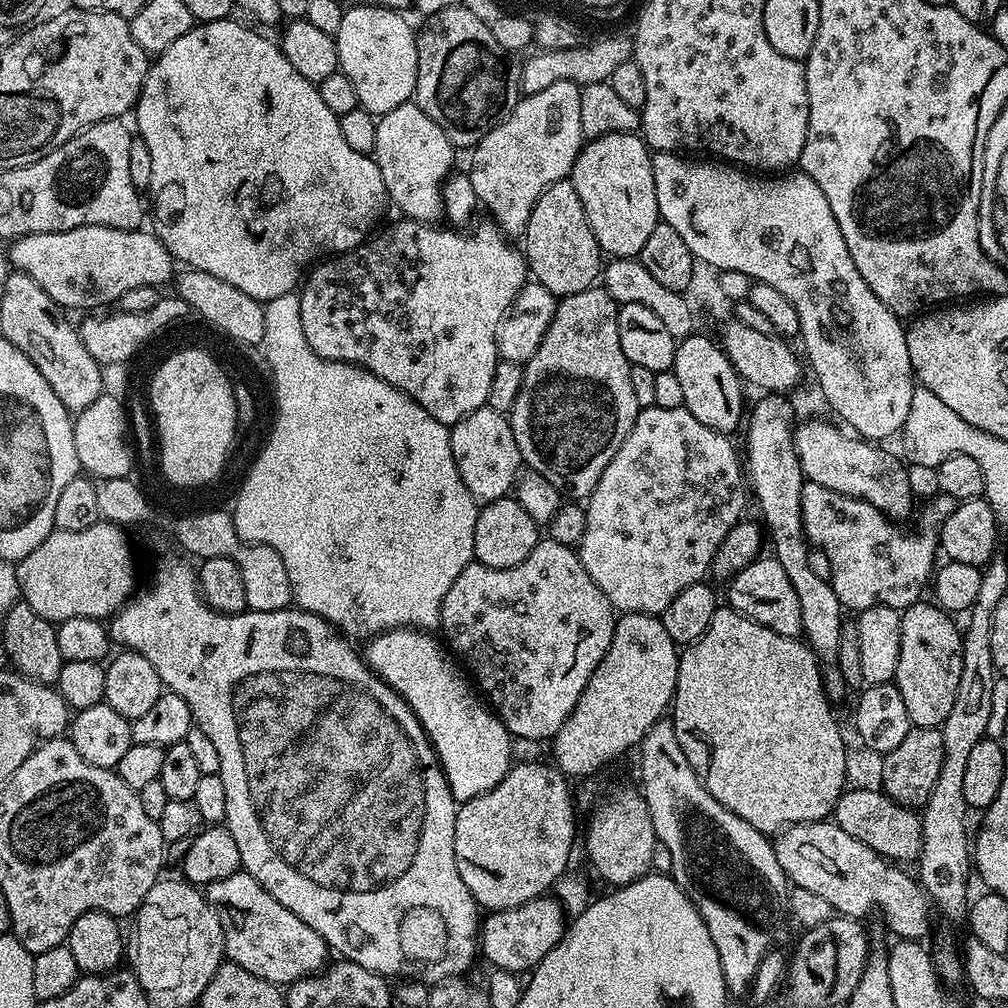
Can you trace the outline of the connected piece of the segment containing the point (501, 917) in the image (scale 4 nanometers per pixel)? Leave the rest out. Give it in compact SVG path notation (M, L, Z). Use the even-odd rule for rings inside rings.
M545 894L522 906L504 908L500 912L489 911L480 925L478 948L492 968L524 974L535 968L538 962L542 962L542 958L546 958L546 954L554 950L554 946L558 946L558 942L564 937L565 927L563 905L551 895Z

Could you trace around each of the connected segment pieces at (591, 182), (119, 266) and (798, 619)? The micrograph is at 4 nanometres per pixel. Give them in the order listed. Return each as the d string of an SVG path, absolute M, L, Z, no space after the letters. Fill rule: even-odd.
M615 132L589 139L581 147L570 179L574 190L578 190L578 198L582 198L582 210L586 210L590 230L594 230L594 238L601 253L608 258L639 257L642 246L646 246L651 232L654 231L654 226L661 223L658 198L654 190L652 158L643 139L636 132Z
M87 224L81 228L74 230L66 230L65 232L43 232L42 234L30 234L29 236L17 236L11 241L12 248L7 249L8 259L11 267L17 272L24 272L30 278L34 278L34 282L38 282L38 286L42 286L42 290L46 290L46 294L50 294L50 298L54 298L54 302L65 310L73 310L72 308L92 308L88 310L100 310L103 304L115 305L122 298L122 294L126 294L126 290L138 290L138 286L164 286L164 283L171 281L174 276L174 261L170 253L166 250L166 246L151 231L133 230L127 232L121 228L107 228L101 224Z
M774 558L764 559L751 560L737 576L727 581L727 603L735 612L741 612L746 618L778 634L799 637L802 633L802 609L794 585L779 562Z

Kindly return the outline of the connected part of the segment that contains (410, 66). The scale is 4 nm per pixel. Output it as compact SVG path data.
M364 2L357 8L345 7L342 26L335 34L339 71L350 78L361 108L379 118L397 106L409 103L416 90L418 74L417 33L408 25L403 11L379 8Z

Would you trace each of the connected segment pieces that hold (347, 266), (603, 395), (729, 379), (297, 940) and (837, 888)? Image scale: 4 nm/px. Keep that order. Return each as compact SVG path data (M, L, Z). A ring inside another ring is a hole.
M396 218L389 228L381 227L375 234L369 235L368 239L357 248L351 248L348 252L342 252L325 259L323 261L325 264L320 268L320 276L314 277L312 284L306 285L307 283L305 283L303 285L303 288L305 287L303 295L305 297L307 297L306 295L312 296L308 338L310 350L314 350L314 354L318 354L323 360L337 360L343 364L356 364L360 368L365 368L367 372L374 373L390 386L394 386L405 392L410 398L414 398L414 402L418 402L418 406L422 406L422 410L426 410L426 414L438 418L438 422L449 426L457 424L466 414L485 407L488 403L490 386L494 382L498 363L496 335L500 329L500 323L503 322L508 309L515 302L516 295L529 279L530 273L523 251L517 245L516 248L512 245L515 243L510 242L509 237L501 232L499 226L491 222L479 224L477 223L471 230L460 231L453 230L448 226L436 228L440 226L432 222Z
M602 286L563 297L538 350L522 366L522 390L518 390L512 411L507 413L521 461L576 502L583 501L598 486L602 470L610 466L610 458L626 442L626 434L630 434L641 409L638 398L634 398L634 386L630 386L632 365L622 354L622 342L618 342L619 313L616 300Z
M693 334L687 336L685 340L679 341L674 354L674 362L672 363L671 372L678 378L678 383L682 385L682 394L684 395L684 407L688 409L690 414L694 414L694 418L698 418L698 422L702 422L702 426L710 426L710 430L715 432L723 432L732 434L736 427L741 427L742 419L746 414L746 404L744 408L744 392L740 375L734 370L734 366L728 361L728 355L724 352L723 347L719 343L716 344L708 336L700 336L701 334Z
M241 870L207 885L206 895L222 922L225 957L242 966L242 970L250 970L254 978L287 986L321 971L329 963L328 943L302 918L290 914L249 872Z
M825 818L790 824L775 837L774 847L778 866L795 887L818 898L826 898L833 913L865 918L877 908L884 915L883 923L893 937L901 940L923 941L932 924L932 901L920 886L915 875L907 876L903 867L889 862L870 850L858 838L850 838L831 819ZM888 923L888 924L887 924ZM892 931L892 932L891 932Z

